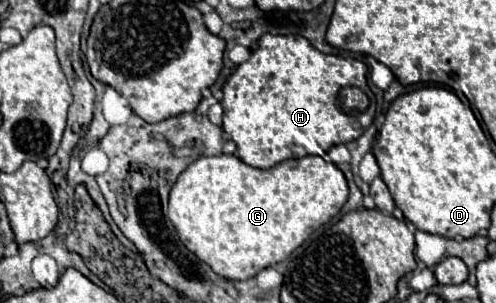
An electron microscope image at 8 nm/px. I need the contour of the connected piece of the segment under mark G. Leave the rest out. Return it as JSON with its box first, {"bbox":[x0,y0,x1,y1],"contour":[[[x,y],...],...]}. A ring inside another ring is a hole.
{"bbox":[167,155,349,281],"contour":[[[235,155],[199,157],[175,181],[169,193],[167,218],[171,219],[181,243],[217,275],[229,281],[245,281],[261,269],[287,259],[313,231],[341,211],[347,197],[349,187],[345,175],[323,157],[289,159],[271,169],[249,167]]]}

